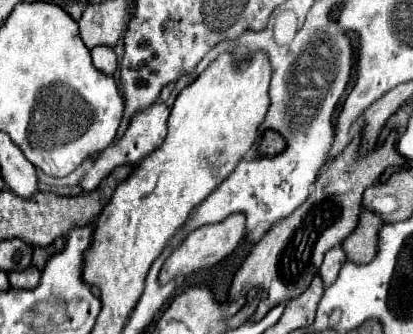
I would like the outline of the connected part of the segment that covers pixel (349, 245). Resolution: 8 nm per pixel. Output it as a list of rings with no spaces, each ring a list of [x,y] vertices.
[[[363,211],[359,217],[357,227],[353,229],[353,233],[341,243],[341,249],[345,251],[345,257],[351,263],[367,263],[373,259],[375,255],[375,245],[377,245],[377,231],[383,225],[381,217],[371,213],[371,211]]]

